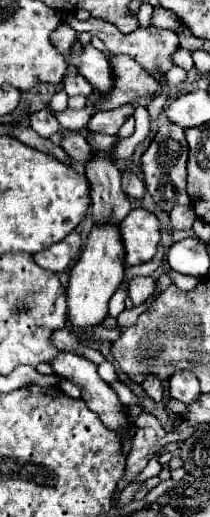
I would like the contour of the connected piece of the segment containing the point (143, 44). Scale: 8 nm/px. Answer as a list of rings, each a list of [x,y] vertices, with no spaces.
[[[69,16],[69,18],[61,18],[65,24],[69,24],[71,28],[75,28],[77,34],[81,32],[89,32],[91,36],[97,36],[103,40],[103,44],[107,46],[107,52],[109,54],[129,54],[131,58],[135,58],[143,68],[147,68],[147,72],[153,72],[153,70],[161,70],[161,72],[167,72],[173,62],[171,62],[171,54],[179,48],[179,40],[175,36],[173,30],[163,30],[163,28],[137,28],[135,32],[131,34],[121,34],[117,28],[111,28],[111,24],[103,22],[103,20],[95,20],[95,18],[89,18],[87,22],[79,22],[75,16]]]

